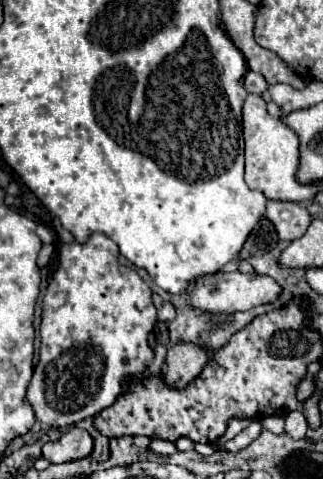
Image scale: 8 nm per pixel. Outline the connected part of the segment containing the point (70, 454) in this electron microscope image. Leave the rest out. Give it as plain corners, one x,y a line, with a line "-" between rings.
71,427
57,441
43,445
41,453
49,463
67,463
89,457
93,451
93,437
79,427

